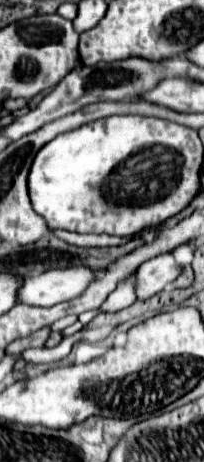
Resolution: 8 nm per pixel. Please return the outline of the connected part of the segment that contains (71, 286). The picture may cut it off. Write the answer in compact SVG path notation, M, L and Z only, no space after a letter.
M67 267L25 277L17 289L17 305L51 307L69 301L79 295L95 275L97 273L87 271L87 267Z

